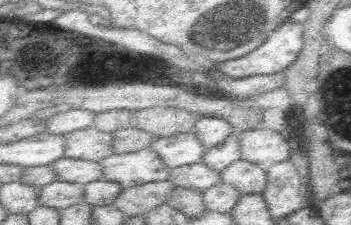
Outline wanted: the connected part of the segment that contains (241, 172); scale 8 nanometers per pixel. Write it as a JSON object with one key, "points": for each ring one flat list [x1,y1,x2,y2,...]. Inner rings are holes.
{"points":[[234,161,220,172,220,180,232,185,240,195,260,194,266,188,264,168,246,161]]}

